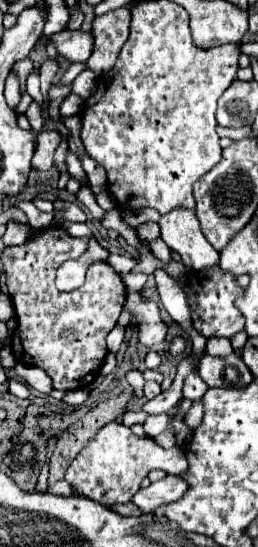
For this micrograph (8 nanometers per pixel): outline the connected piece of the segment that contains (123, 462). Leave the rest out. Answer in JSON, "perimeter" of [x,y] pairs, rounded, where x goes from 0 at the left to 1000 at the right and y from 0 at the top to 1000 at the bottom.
{"perimeter":[[[461,770],[415,773],[376,799],[314,824],[314,832],[275,846],[252,865],[260,883],[275,883],[306,905],[329,905],[391,923],[438,920],[492,920],[539,898],[547,879],[593,857],[632,857],[655,868],[709,868],[733,846],[717,828],[694,817],[632,821],[585,799],[531,799],[500,781]]]}

